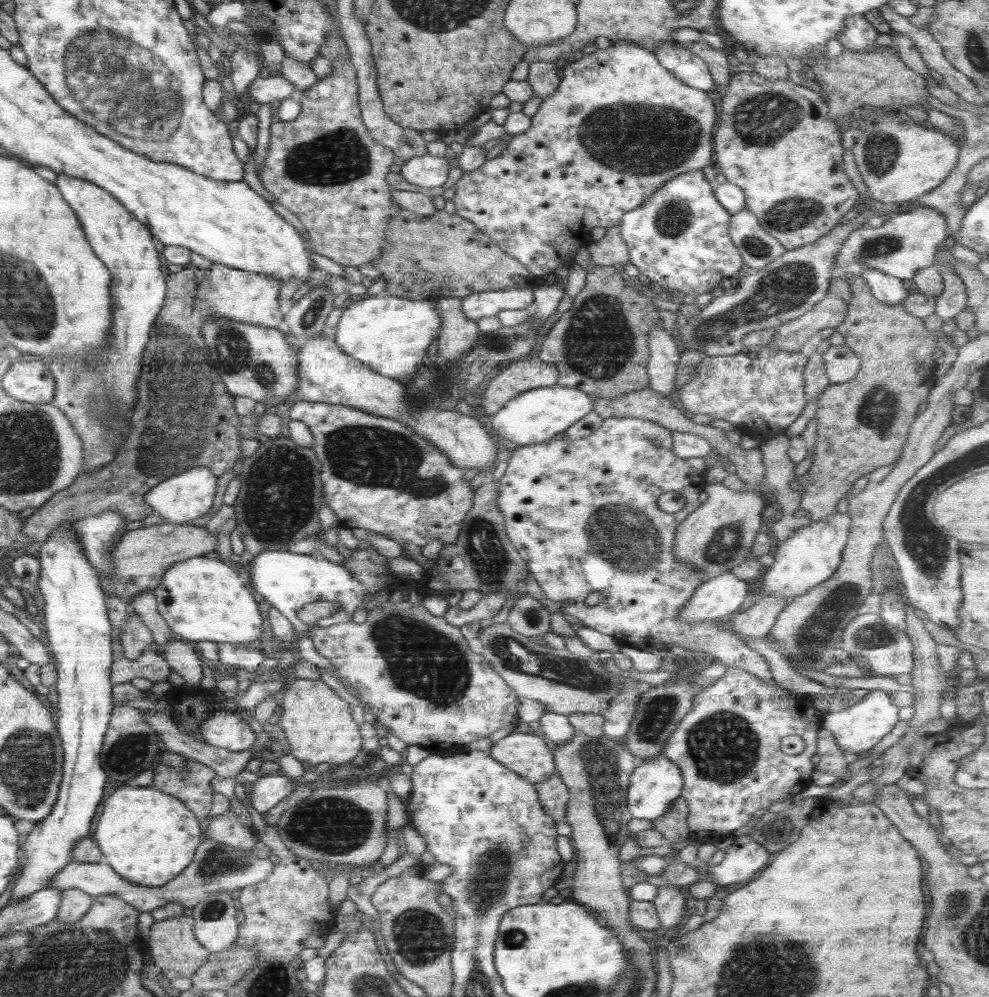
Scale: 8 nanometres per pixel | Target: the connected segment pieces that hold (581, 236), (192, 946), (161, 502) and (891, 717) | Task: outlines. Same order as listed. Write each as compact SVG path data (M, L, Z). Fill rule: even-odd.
M613 41L606 49L597 49L590 54L584 54L580 60L569 62L564 67L562 80L554 93L548 95L540 108L531 116L531 126L526 132L514 135L506 150L497 157L485 161L473 171L463 171L462 177L453 185L452 202L456 206L456 215L463 220L475 224L476 228L486 234L504 253L514 257L522 264L537 281L542 281L546 275L555 273L560 265L568 267L573 263L575 251L583 246L594 227L604 227L606 230L616 227L626 212L634 210L652 196L658 188L668 180L678 177L684 172L702 170L711 164L713 154L714 124L718 119L716 106L709 97L709 92L684 84L672 72L660 65L656 55L650 49L636 44L635 41Z
M180 915L160 922L154 922L147 940L148 951L153 964L164 972L164 977L172 980L178 977L191 977L206 962L211 953L196 940L193 932L194 919L188 915Z
M190 468L163 480L146 495L145 501L153 508L154 513L160 514L163 520L168 520L168 523L192 522L196 518L206 516L212 510L217 480L217 476L214 476L209 468Z
M875 691L864 696L851 708L826 711L821 719L821 729L828 730L834 736L836 745L850 753L850 756L867 754L886 734L894 729L899 721L899 708L891 702L886 692Z

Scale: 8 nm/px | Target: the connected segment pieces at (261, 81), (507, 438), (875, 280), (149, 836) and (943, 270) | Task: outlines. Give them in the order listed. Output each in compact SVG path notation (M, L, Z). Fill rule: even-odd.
M278 74L268 78L256 77L245 93L250 94L250 98L256 102L257 106L260 106L274 100L284 100L293 96L295 92L290 80Z
M558 384L533 388L506 402L496 414L490 416L490 422L494 435L511 447L544 443L563 435L572 424L576 424L583 416L590 414L594 408L594 400L593 395Z
M867 269L863 273L863 278L871 289L872 296L878 302L887 303L888 306L902 303L911 293L909 284L900 281L894 276L889 276L873 269Z
M122 786L106 799L94 836L109 865L136 885L160 887L192 862L203 831L193 812L152 786Z
M939 263L937 270L945 288L936 298L935 314L945 323L955 319L956 315L966 308L966 286L949 266L946 266L946 263Z

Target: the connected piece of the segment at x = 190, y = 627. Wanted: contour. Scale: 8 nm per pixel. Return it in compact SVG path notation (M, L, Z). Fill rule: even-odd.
M203 556L178 561L164 571L153 593L159 613L176 637L194 645L201 640L256 645L260 642L262 616L258 602L237 566L229 561Z

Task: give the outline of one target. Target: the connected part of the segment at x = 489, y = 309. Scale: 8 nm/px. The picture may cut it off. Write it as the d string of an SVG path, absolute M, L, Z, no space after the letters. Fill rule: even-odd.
M506 288L488 292L476 292L461 297L460 309L472 321L486 316L497 316L500 310L520 310L534 302L533 288Z

